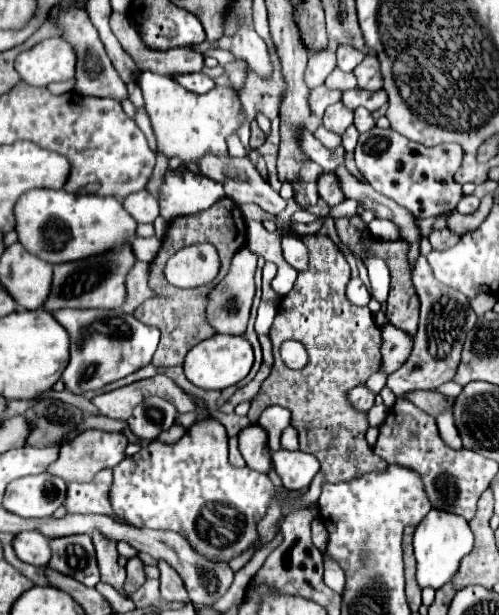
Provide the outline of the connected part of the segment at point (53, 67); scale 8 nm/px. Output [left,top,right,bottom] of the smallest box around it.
[16,38,76,86]

